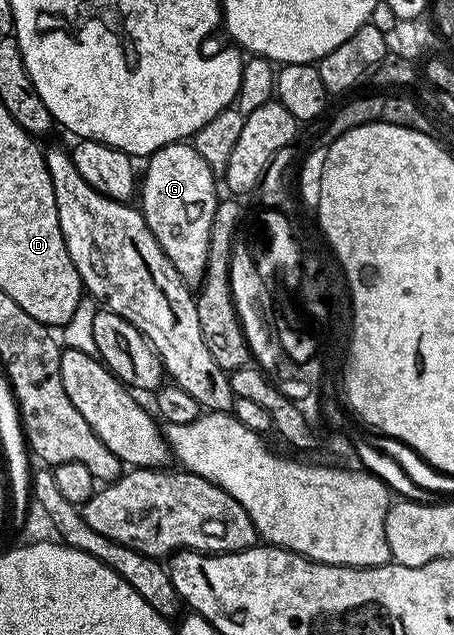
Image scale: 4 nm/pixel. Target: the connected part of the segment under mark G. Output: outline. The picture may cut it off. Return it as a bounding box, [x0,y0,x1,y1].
[139,143,219,286]

